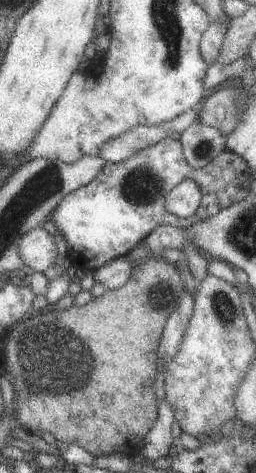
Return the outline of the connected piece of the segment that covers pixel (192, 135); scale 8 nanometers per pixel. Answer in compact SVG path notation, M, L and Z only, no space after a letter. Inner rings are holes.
M194 120L180 133L178 142L187 166L192 170L203 169L224 151L225 137L215 128Z

